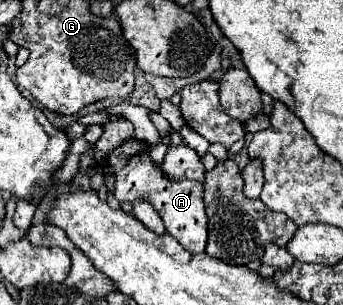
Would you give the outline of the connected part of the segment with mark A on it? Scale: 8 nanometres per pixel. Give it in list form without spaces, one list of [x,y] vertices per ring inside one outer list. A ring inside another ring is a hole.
[[[136,139],[124,141],[118,149],[108,153],[108,159],[104,159],[104,163],[108,163],[110,173],[116,175],[114,195],[118,201],[134,203],[138,197],[148,199],[154,205],[154,209],[160,213],[166,233],[170,233],[174,239],[178,239],[178,243],[186,251],[204,253],[206,237],[208,237],[208,217],[206,217],[204,201],[202,201],[202,193],[204,193],[202,183],[186,181],[186,179],[170,181],[168,177],[164,177],[160,167],[152,165],[150,147]]]

